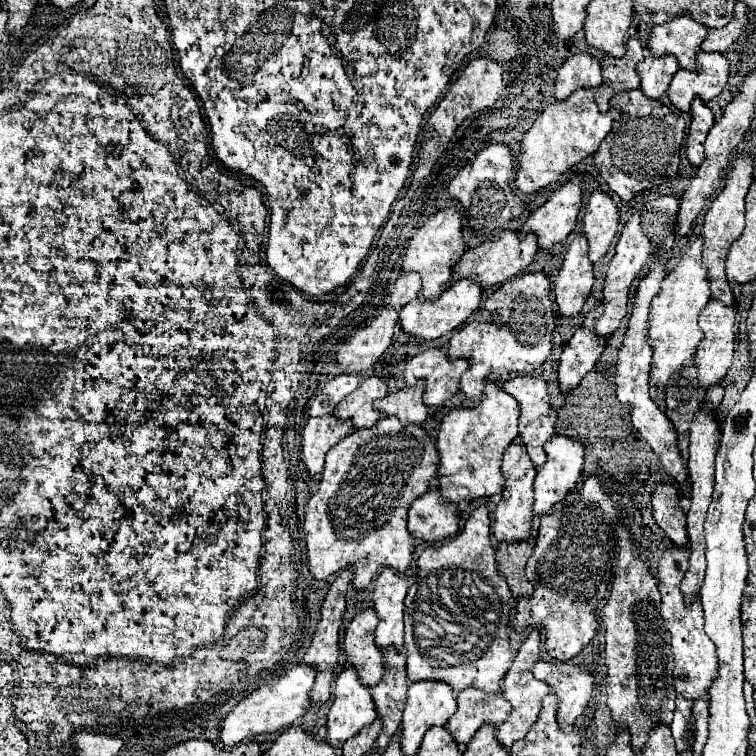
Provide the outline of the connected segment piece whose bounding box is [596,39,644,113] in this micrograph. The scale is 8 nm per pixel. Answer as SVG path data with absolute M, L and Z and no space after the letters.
M630 39L626 45L626 55L616 59L616 57L604 57L602 59L602 85L596 89L596 105L602 113L606 113L610 109L610 99L620 93L620 91L628 91L628 89L638 89L640 87L640 77L636 73L636 65L644 59L644 51L638 39Z

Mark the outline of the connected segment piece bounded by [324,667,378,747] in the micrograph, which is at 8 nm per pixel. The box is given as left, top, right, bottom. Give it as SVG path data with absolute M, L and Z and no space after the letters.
M348 667L338 675L332 695L324 741L338 747L338 743L354 737L364 725L370 725L378 713L374 711L370 687L360 683L354 667Z

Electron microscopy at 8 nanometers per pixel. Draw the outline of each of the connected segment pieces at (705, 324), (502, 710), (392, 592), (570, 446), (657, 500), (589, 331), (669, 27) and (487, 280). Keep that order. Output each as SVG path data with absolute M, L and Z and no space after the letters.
M710 299L706 309L700 311L700 329L704 331L704 339L696 351L696 367L698 367L698 381L704 389L720 383L728 373L734 357L734 333L736 333L736 311L734 307L724 305L718 299Z
M474 687L460 691L456 701L458 711L450 717L446 729L460 745L468 745L474 733L486 723L490 725L504 723L512 711L510 703L502 697L502 693L490 695Z
M384 569L376 579L374 587L374 611L378 611L378 627L376 627L376 645L396 647L396 651L404 649L404 623L402 623L402 609L404 597L410 583L408 577L402 573L394 573L392 569Z
M556 435L546 443L546 463L540 467L536 479L534 479L534 515L546 515L552 513L556 503L562 503L562 499L572 491L580 479L582 473L582 463L584 463L584 449L582 443Z
M658 483L652 497L652 515L660 529L678 545L688 545L686 513L680 507L680 497L670 483Z
M602 305L594 307L586 315L584 325L578 327L572 339L564 345L558 369L558 383L562 393L570 393L570 389L576 389L580 385L582 377L596 365L606 347L606 341L598 339L594 333L594 321L602 315L602 311Z
M690 15L676 17L664 25L656 25L648 39L648 49L652 55L674 55L682 69L696 69L696 53L704 41L708 29L696 23Z
M504 231L502 237L496 241L486 241L474 249L468 249L466 255L462 255L462 259L456 263L454 273L458 273L460 277L472 277L482 285L482 289L488 289L522 273L522 267L528 267L536 253L538 253L538 243L534 235L528 233L524 239L520 239L516 231Z

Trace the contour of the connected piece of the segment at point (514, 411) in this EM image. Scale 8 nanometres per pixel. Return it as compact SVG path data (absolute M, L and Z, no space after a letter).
M488 381L484 399L478 407L466 407L466 409L460 407L450 411L442 419L436 449L440 455L438 463L440 497L446 503L492 497L504 489L500 463L506 447L518 437L518 417L520 407L516 399L504 393L496 383Z

